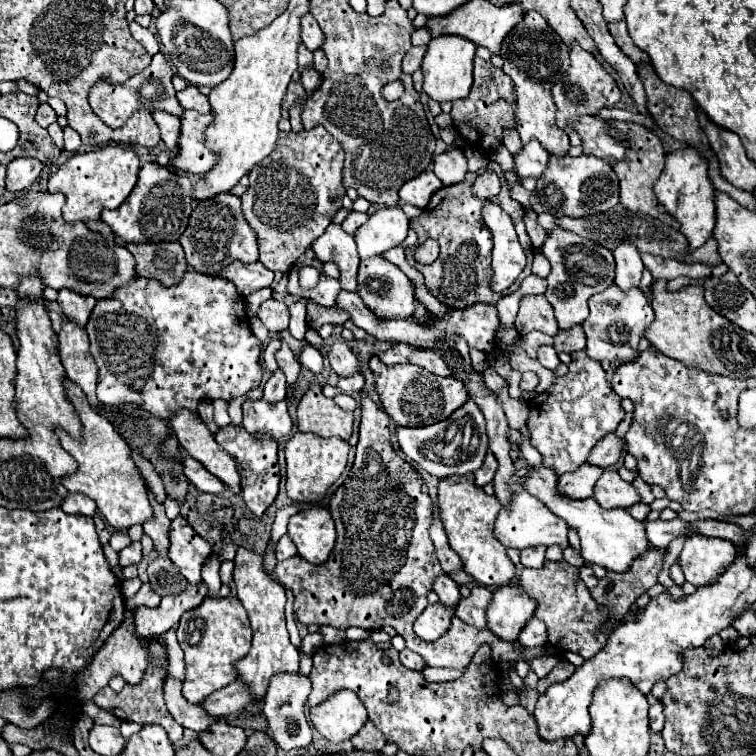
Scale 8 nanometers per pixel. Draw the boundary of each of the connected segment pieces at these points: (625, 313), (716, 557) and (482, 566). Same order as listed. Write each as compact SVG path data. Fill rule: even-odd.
M611 284L601 294L595 294L589 298L589 318L583 322L583 330L587 336L587 348L585 352L593 360L627 360L637 354L637 344L643 338L645 330L649 328L651 320L655 318L653 308L647 300L647 296L639 288L631 288L623 292L619 286Z
M695 534L685 540L677 564L681 566L687 582L699 588L703 584L711 584L711 580L715 580L731 560L735 560L735 552L737 548L729 540Z
M473 474L463 478L443 478L439 482L439 510L443 526L449 538L449 546L459 554L463 570L479 584L509 586L515 578L515 566L509 560L505 546L493 536L493 524L501 510L501 504L495 496L487 496L481 488L473 484Z

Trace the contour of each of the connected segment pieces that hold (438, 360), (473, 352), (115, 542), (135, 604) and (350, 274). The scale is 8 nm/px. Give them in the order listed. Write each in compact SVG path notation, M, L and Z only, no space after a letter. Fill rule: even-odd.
M415 350L411 356L409 356L409 362L415 364L415 366L421 366L437 376L449 376L449 366L445 364L445 360L433 352L433 350Z
M473 348L470 349L469 354L470 354L472 366L476 371L482 373L489 366L489 363L487 362L484 353Z
M113 532L113 534L111 534L111 538L109 538L109 544L111 544L111 548L113 548L113 550L121 552L125 546L129 546L129 544L131 544L131 538L129 538L125 532Z
M143 584L141 590L139 590L131 600L127 600L127 608L129 608L129 610L135 610L142 606L142 604L149 606L149 608L157 608L159 602L161 602L161 596L155 594L149 584Z
M339 224L327 226L327 232L315 240L313 250L317 254L319 260L327 262L335 262L341 270L341 288L343 290L357 290L357 268L359 268L359 254L357 254L357 246L355 246L355 238L347 232L343 232L343 228Z

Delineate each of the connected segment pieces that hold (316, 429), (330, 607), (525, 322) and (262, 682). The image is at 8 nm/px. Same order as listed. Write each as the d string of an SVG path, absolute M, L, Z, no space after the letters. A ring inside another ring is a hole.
M311 384L297 406L297 428L313 432L321 438L339 436L349 440L353 414L341 410L333 400L325 398L319 384Z
M361 392L361 426L359 426L359 442L357 442L357 456L353 462L353 468L347 476L347 480L335 490L335 494L329 500L329 512L335 520L337 528L337 542L335 552L331 552L331 560L327 564L319 564L315 568L313 564L307 564L301 556L293 556L289 560L277 562L275 576L283 586L289 586L295 594L295 616L301 624L317 624L317 626L333 626L333 628L349 628L359 626L365 630L379 630L383 626L391 626L397 630L399 636L405 638L405 644L409 650L423 656L423 660L429 666L443 666L443 668L457 668L465 670L477 652L479 646L487 644L491 646L491 656L495 662L503 660L529 660L541 654L551 652L551 648L525 648L523 652L513 650L511 642L503 642L497 636L493 636L489 630L479 630L475 626L469 626L461 622L457 616L451 618L451 628L447 634L435 642L423 642L413 632L415 618L425 610L427 606L427 594L431 592L431 584L435 576L441 570L441 564L435 556L433 542L429 538L429 526L431 526L431 498L427 494L427 486L419 472L399 456L399 452L391 446L391 420L387 412L369 398L367 392Z
M543 294L521 298L521 308L515 318L515 328L521 336L525 336L531 330L539 330L547 336L555 336L559 332L553 308Z
M239 548L235 556L235 572L233 572L233 582L235 582L235 594L243 608L247 610L251 630L253 630L253 644L251 650L245 658L235 662L235 672L237 680L247 684L249 694L253 702L241 710L241 716L249 716L259 712L259 706L263 702L263 696L269 688L269 680L275 674L281 672L297 672L299 670L299 650L291 644L289 632L285 628L285 590L281 584L273 582L265 570L263 570L263 556L255 554L253 550Z

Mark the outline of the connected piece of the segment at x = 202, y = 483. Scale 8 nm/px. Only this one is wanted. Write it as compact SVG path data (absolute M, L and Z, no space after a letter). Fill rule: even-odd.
M183 454L183 474L187 476L187 480L201 492L209 492L209 494L219 494L225 490L223 482L219 482L211 472L207 472L203 468L203 464L199 464L197 460L193 460L189 454Z

